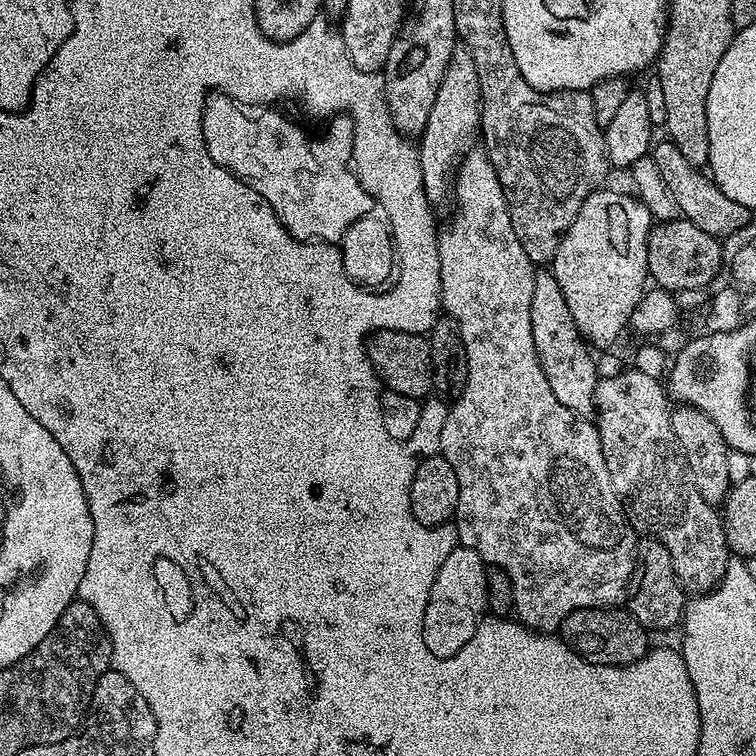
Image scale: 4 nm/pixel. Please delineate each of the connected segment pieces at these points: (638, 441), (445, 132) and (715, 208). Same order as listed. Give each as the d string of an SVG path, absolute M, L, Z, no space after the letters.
M626 370L618 374L618 378L597 379L594 402L594 423L602 442L602 458L606 458L610 482L620 497L632 531L666 546L670 562L674 562L676 577L680 579L680 587L685 593L713 591L726 574L730 559L730 549L724 537L724 522L721 513L713 505L702 502L702 494L698 494L692 476L684 465L684 456L674 438L670 396L665 385L660 380L650 378L650 374Z
M458 46L446 62L446 74L442 74L442 83L438 94L434 94L434 106L430 110L430 119L426 121L424 132L418 137L418 151L422 166L422 186L428 203L439 206L454 192L454 173L464 155L473 147L472 138L480 130L480 87L478 86L478 66L467 48Z
M657 139L650 155L654 166L658 166L658 174L662 174L662 182L666 182L666 190L670 190L674 198L677 213L683 219L694 222L698 230L706 230L706 234L717 238L725 238L735 232L743 233L753 223L753 209L742 206L742 202L734 202L734 198L726 198L711 175L686 162L682 150L678 150L673 140Z

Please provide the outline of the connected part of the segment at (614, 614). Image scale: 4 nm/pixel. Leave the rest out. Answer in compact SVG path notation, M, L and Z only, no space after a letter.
M620 606L571 610L561 619L558 636L592 664L633 664L650 651L649 629L643 628L631 612Z

